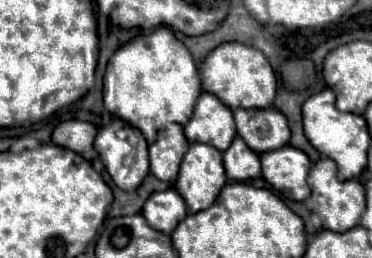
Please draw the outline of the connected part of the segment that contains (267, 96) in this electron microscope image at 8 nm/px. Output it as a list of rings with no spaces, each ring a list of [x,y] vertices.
[[[225,42],[217,48],[213,48],[207,58],[199,66],[199,76],[201,76],[201,88],[205,92],[215,94],[225,106],[231,110],[235,108],[269,108],[275,98],[277,90],[277,78],[263,56],[257,48],[239,44],[239,42]]]

